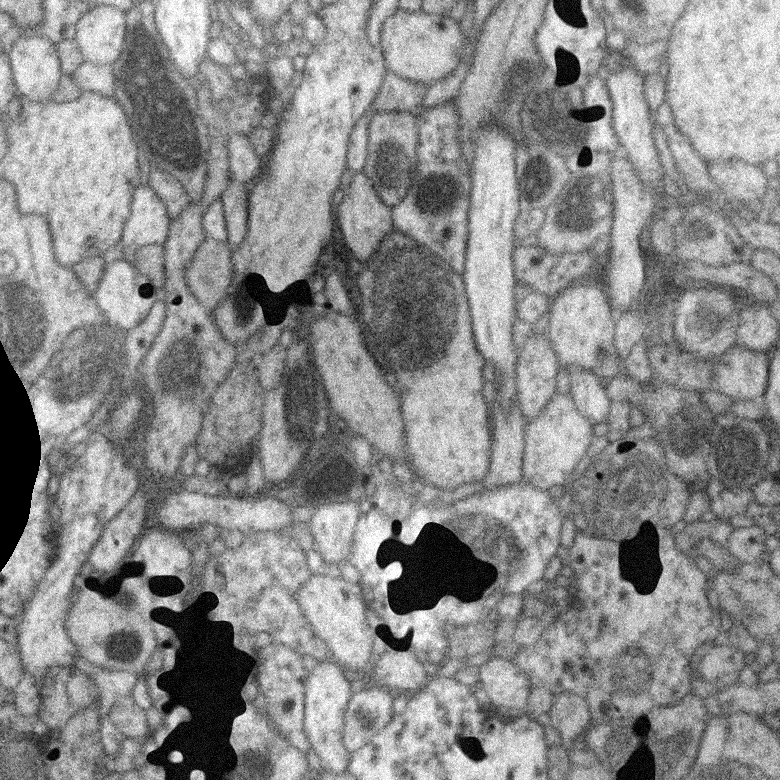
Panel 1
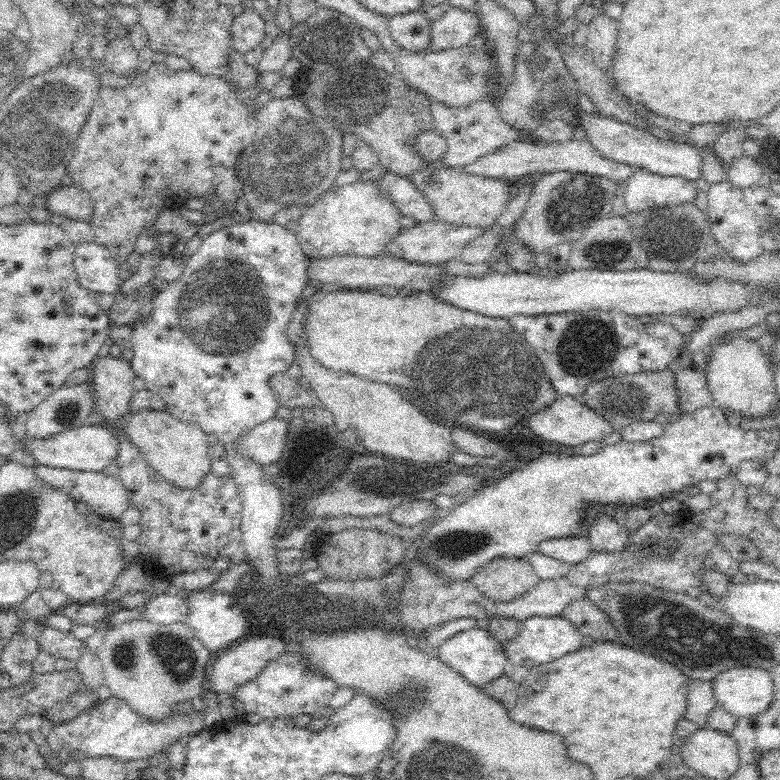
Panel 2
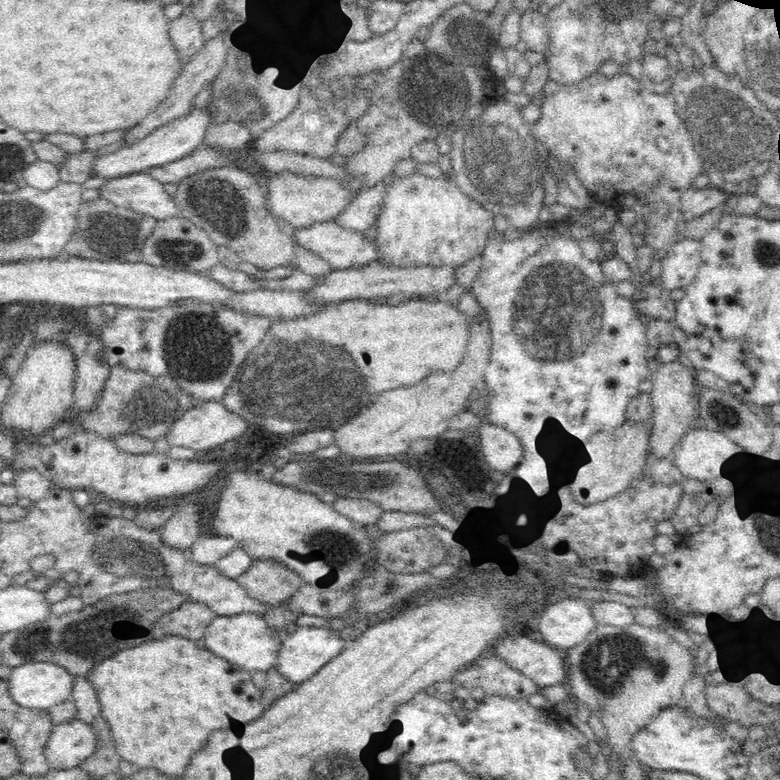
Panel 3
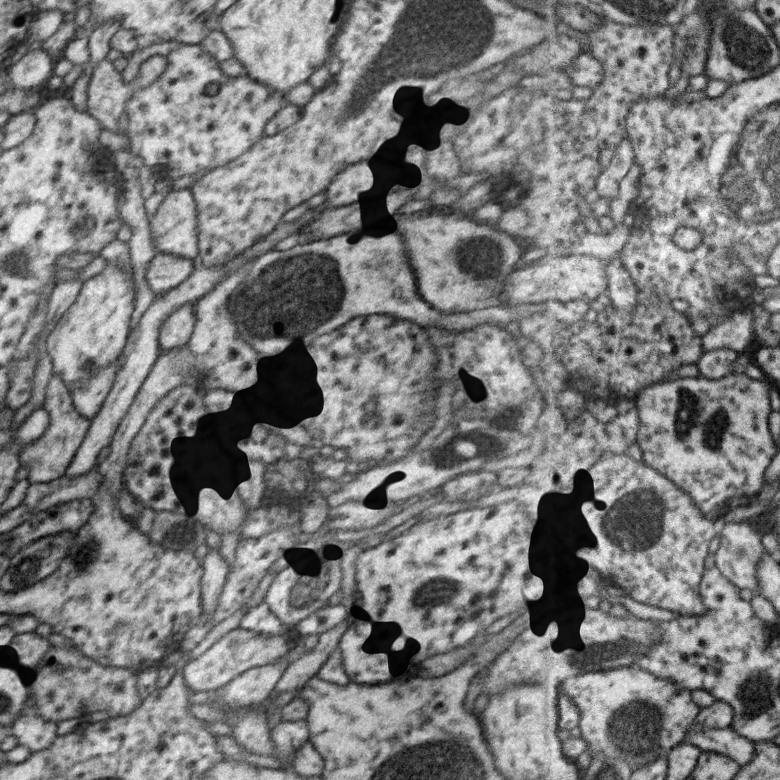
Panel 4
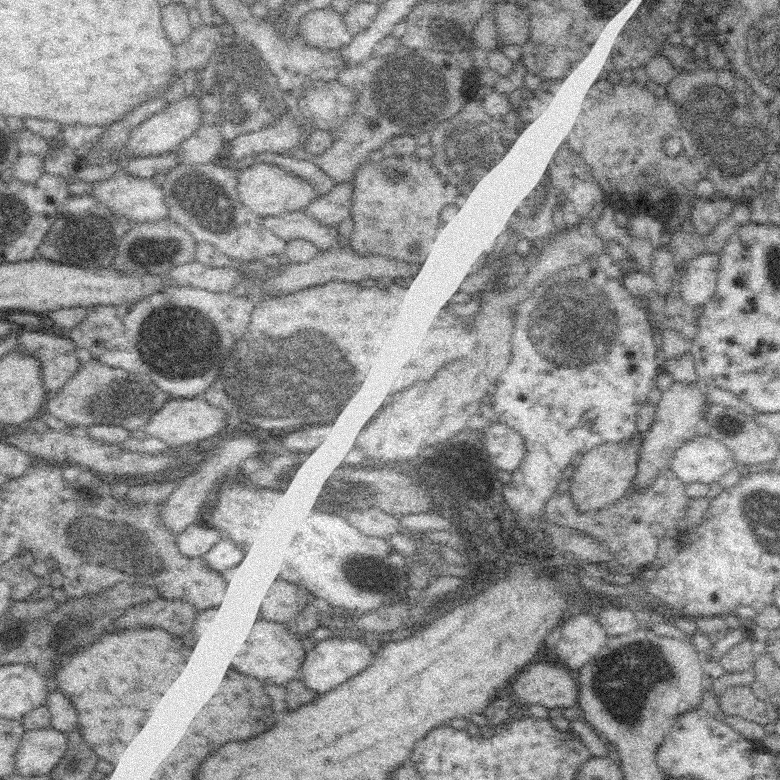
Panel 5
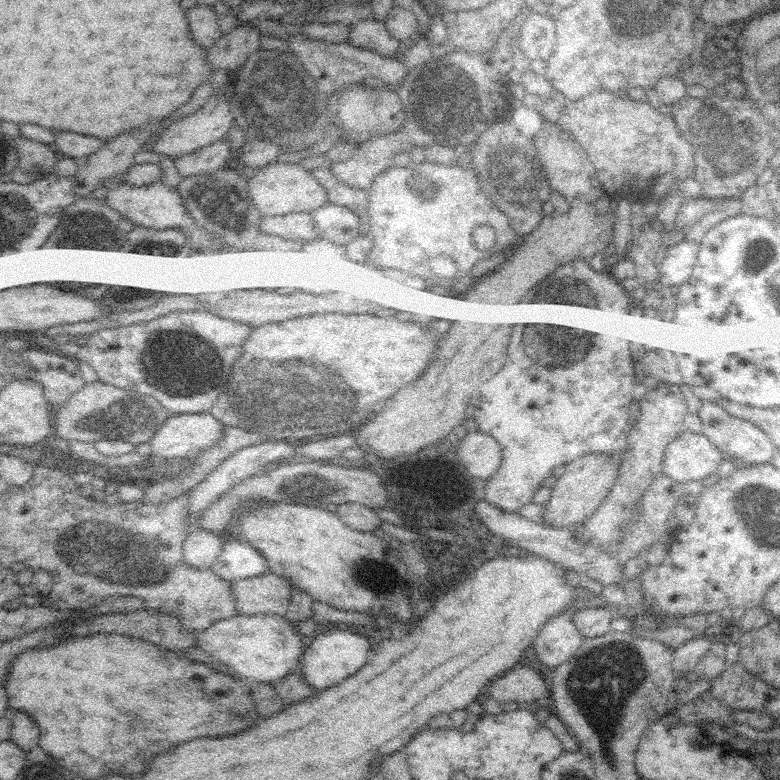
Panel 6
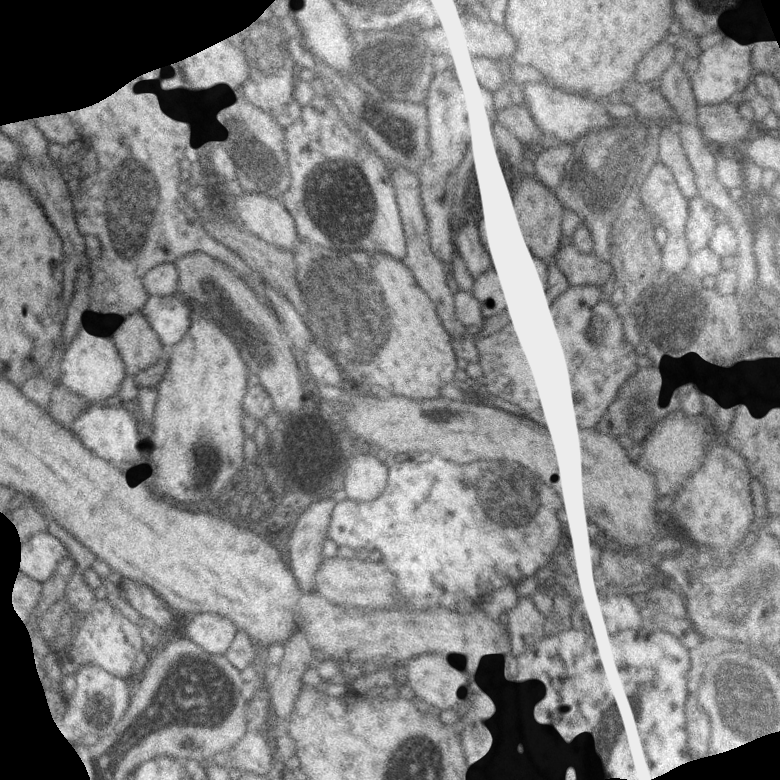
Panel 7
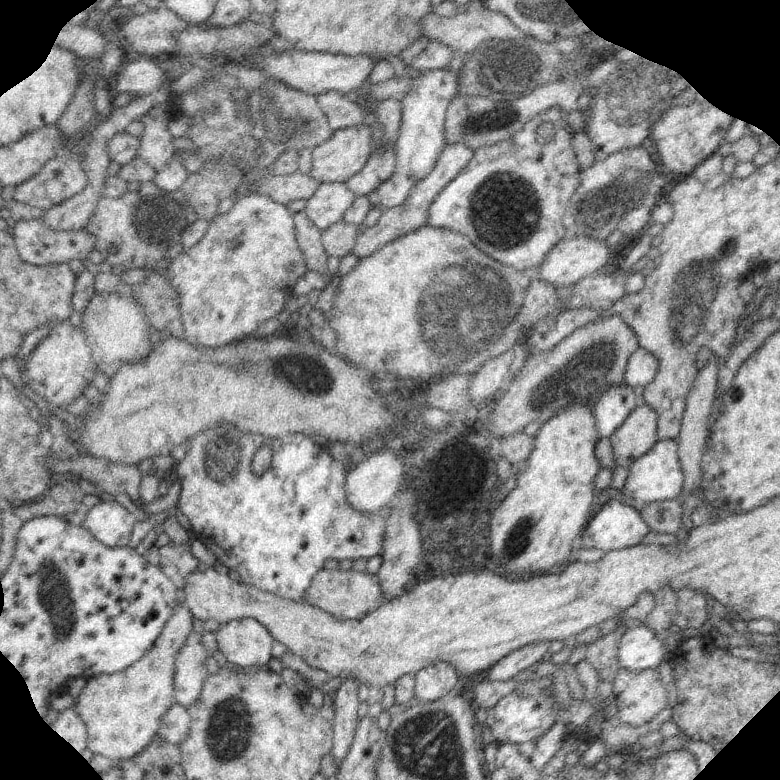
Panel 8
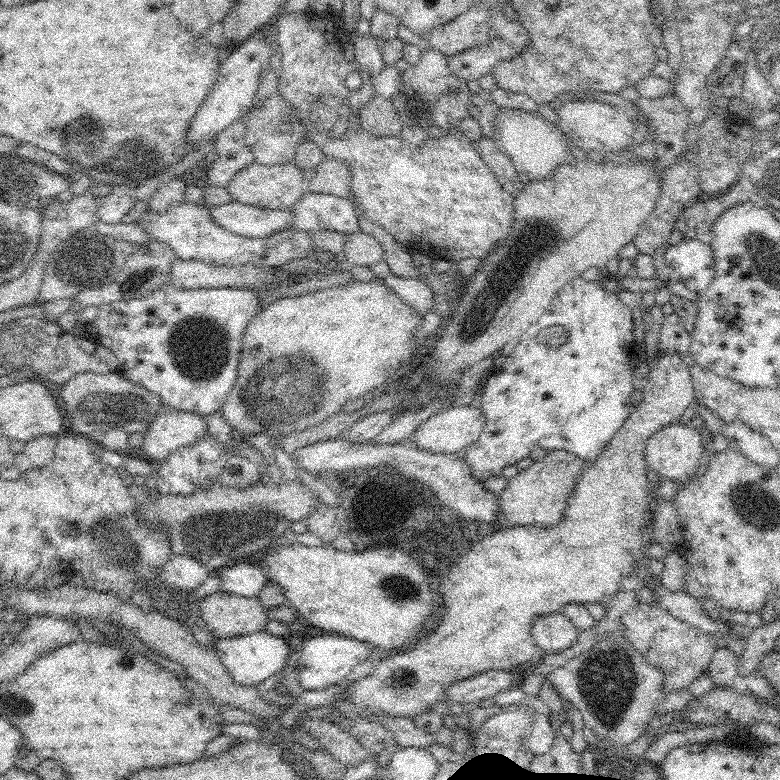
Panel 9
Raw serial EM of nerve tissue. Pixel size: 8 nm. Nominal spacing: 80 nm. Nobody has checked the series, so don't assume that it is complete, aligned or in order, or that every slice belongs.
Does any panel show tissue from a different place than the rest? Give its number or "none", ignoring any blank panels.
4

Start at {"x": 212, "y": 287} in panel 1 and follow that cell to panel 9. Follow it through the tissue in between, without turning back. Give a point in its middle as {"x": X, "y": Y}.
{"x": 227, "y": 615}

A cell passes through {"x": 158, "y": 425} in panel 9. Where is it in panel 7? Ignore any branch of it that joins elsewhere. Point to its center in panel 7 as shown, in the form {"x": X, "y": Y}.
{"x": 269, "y": 220}

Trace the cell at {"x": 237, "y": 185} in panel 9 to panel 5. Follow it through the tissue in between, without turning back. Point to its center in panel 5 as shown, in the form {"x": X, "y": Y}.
{"x": 267, "y": 191}

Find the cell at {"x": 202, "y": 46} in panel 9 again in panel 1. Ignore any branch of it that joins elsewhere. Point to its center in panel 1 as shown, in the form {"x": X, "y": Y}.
{"x": 745, "y": 64}

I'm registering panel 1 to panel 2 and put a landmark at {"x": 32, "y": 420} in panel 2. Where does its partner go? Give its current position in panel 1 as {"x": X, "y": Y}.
{"x": 352, "y": 746}

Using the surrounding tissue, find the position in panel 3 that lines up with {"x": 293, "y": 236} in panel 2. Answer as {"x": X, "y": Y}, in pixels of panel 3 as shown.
{"x": 491, "y": 239}

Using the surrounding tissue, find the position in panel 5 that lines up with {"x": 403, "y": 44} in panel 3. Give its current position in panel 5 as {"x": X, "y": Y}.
{"x": 374, "y": 43}

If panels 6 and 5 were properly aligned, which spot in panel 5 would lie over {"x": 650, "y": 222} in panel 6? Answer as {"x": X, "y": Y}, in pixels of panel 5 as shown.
{"x": 663, "y": 228}

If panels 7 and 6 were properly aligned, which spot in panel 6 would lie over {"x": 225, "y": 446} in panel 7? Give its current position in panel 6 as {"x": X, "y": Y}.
{"x": 382, "y": 558}

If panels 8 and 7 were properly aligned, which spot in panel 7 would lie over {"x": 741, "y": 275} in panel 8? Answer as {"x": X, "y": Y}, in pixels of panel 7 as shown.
{"x": 97, "y": 163}

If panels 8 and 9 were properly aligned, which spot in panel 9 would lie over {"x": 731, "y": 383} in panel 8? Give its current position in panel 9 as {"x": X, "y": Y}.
{"x": 132, "y": 650}

